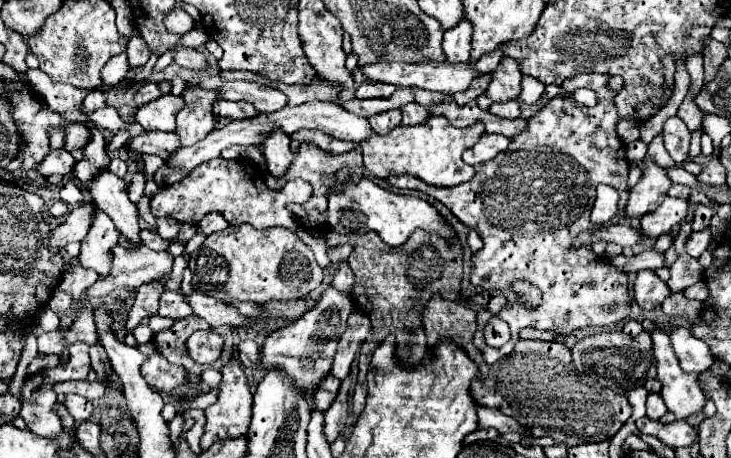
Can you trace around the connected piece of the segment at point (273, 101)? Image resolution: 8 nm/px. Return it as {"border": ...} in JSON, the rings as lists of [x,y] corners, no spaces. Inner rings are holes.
{"border":[[[216,74],[216,76],[206,76],[204,84],[212,84],[212,88],[216,88],[216,84],[224,84],[224,96],[228,100],[250,102],[258,108],[258,112],[266,112],[266,114],[272,114],[288,104],[286,94],[270,86],[260,86],[256,82],[244,82],[244,80],[228,82]]]}

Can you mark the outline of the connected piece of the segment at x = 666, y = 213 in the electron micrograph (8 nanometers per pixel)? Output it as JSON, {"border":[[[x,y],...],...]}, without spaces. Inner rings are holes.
{"border":[[[666,196],[666,200],[654,212],[640,220],[640,230],[648,238],[658,238],[666,234],[674,224],[682,222],[686,218],[686,212],[688,212],[686,200]]]}

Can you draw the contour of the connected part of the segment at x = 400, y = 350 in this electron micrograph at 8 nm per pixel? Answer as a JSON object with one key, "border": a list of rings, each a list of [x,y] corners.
{"border":[[[330,232],[326,244],[338,246],[352,242],[354,252],[348,258],[352,272],[356,274],[352,304],[364,312],[372,322],[372,332],[366,342],[382,344],[388,336],[396,338],[396,360],[408,368],[424,362],[428,354],[426,334],[422,328],[422,308],[430,296],[440,294],[444,300],[456,300],[462,278],[462,246],[458,240],[448,244],[428,232],[414,232],[400,248],[388,248],[376,232],[340,236]]]}

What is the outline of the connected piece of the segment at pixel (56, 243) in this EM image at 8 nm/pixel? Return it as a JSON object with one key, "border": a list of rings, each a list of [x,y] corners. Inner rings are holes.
{"border":[[[88,202],[86,204],[78,204],[70,216],[66,216],[62,220],[60,226],[56,226],[50,232],[50,252],[56,254],[60,252],[66,244],[70,242],[78,242],[86,236],[88,232],[88,224],[92,224],[92,216],[88,216]]]}

